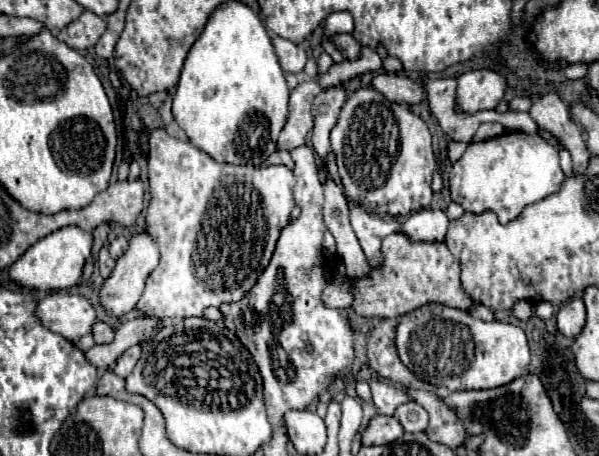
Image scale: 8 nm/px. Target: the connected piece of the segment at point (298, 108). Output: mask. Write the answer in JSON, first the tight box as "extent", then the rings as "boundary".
{"extent":[277,80,323,150],"boundary":[[[313,80],[301,82],[295,90],[291,90],[289,96],[289,118],[279,134],[277,140],[277,150],[291,150],[301,146],[301,142],[305,142],[305,136],[311,132],[313,128],[313,120],[311,120],[311,104],[313,98],[321,92],[323,88],[319,88]]]}

